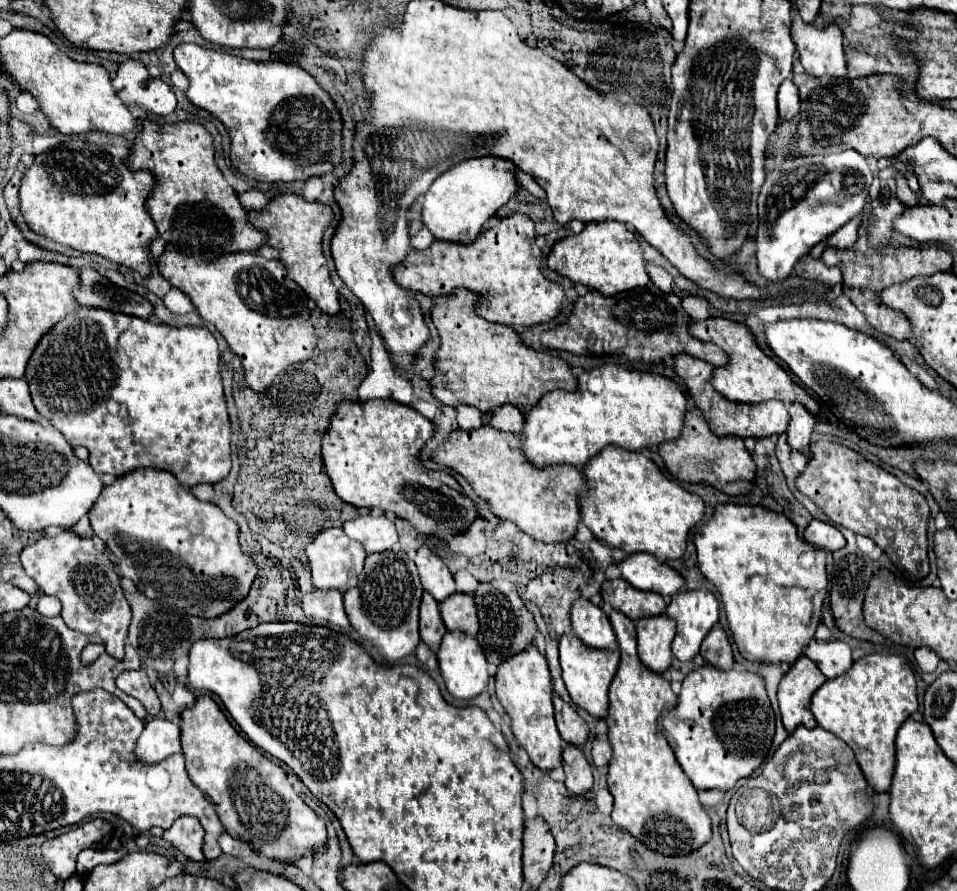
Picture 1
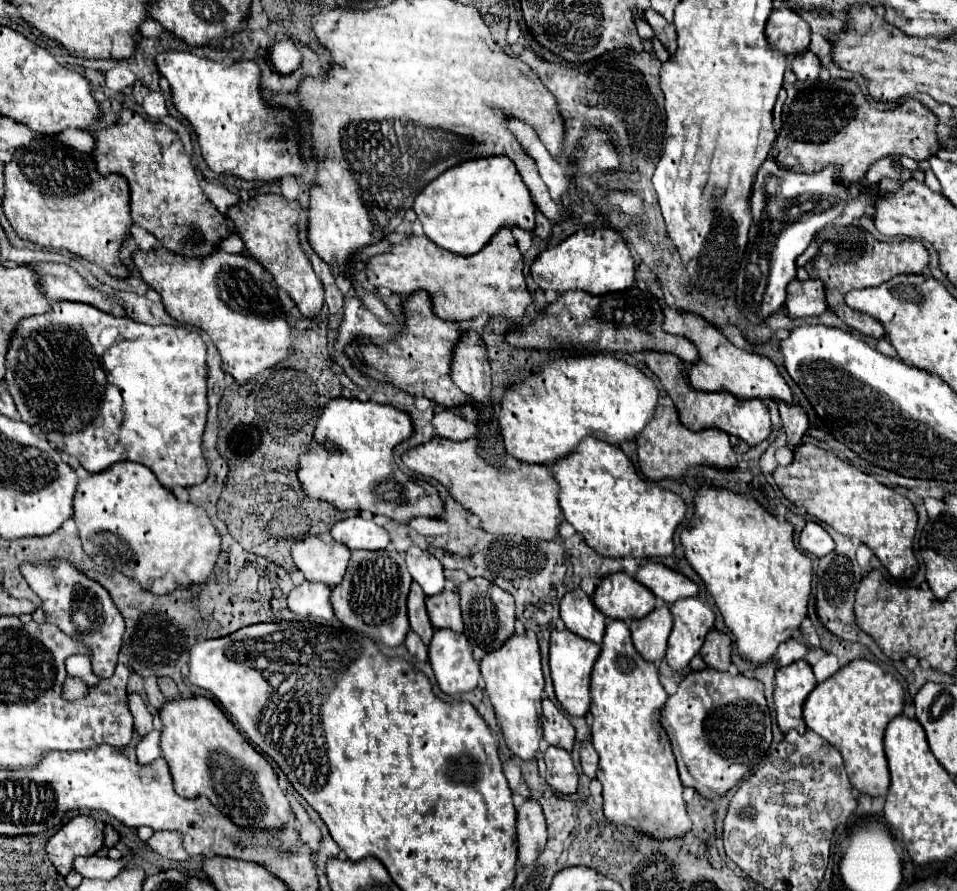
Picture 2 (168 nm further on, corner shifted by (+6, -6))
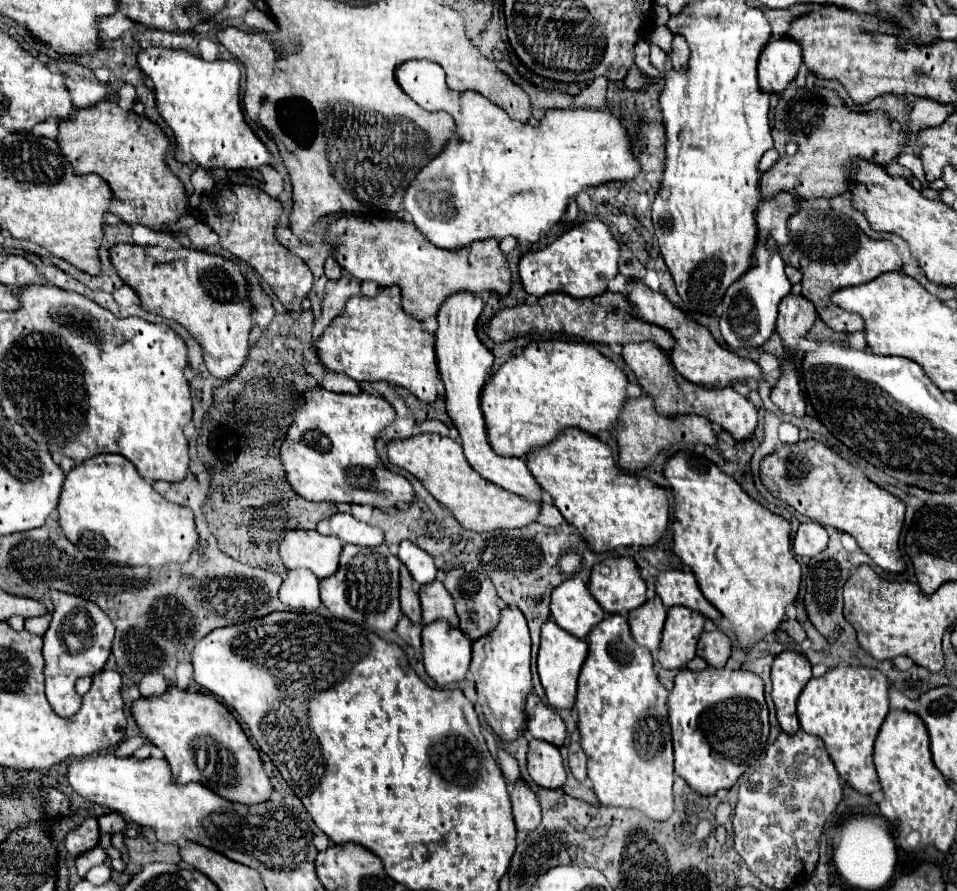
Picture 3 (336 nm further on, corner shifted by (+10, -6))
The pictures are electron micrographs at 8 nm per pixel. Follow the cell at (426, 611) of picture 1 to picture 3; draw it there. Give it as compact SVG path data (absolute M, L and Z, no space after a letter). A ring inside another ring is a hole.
M404 566L400 568L400 606L402 606L404 616L408 616L414 624L420 624L422 608L420 608L416 584Z

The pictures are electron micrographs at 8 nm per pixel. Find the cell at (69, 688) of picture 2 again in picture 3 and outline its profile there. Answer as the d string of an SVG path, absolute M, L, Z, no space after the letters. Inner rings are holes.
M48 592L54 604L50 628L44 634L44 658L46 658L46 698L56 714L68 718L82 706L82 696L76 694L76 680L82 676L96 676L102 672L114 640L112 620L90 600L66 594Z

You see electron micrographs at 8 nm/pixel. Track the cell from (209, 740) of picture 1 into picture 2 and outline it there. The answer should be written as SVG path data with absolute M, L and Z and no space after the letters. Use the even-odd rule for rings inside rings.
M206 696L170 700L164 702L158 716L162 720L160 748L170 766L176 794L184 798L206 796L242 826L278 830L294 816L270 762L244 740L214 700Z

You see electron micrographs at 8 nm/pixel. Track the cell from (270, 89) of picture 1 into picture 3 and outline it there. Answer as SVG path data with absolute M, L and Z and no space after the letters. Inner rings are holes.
M150 46L138 54L138 64L154 82L158 110L174 130L180 162L204 170L258 170L272 162L272 154L244 120L240 108L240 68L236 60L206 62L186 50Z

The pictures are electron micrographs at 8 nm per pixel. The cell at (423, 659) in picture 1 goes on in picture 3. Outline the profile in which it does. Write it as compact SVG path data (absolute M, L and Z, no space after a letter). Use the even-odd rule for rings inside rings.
M402 616L400 618L400 622L398 622L398 626L396 626L396 632L400 634L400 638L408 644L408 646L412 646L412 648L420 648L420 626L416 626L416 624L412 624L406 616Z

